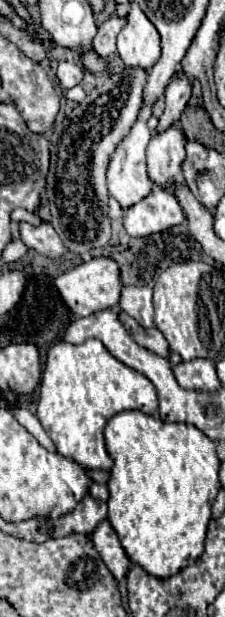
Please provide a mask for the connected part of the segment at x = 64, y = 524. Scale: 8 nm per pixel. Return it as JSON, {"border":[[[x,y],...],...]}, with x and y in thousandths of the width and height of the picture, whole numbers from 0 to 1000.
{"border":[[[382,804],[329,823],[329,830],[311,830],[311,833],[231,846],[231,869],[276,872],[276,869],[302,869],[311,862],[409,865],[409,859],[427,859],[427,853],[453,843],[471,843],[471,833],[480,833],[471,814],[427,810],[409,804]]]}

